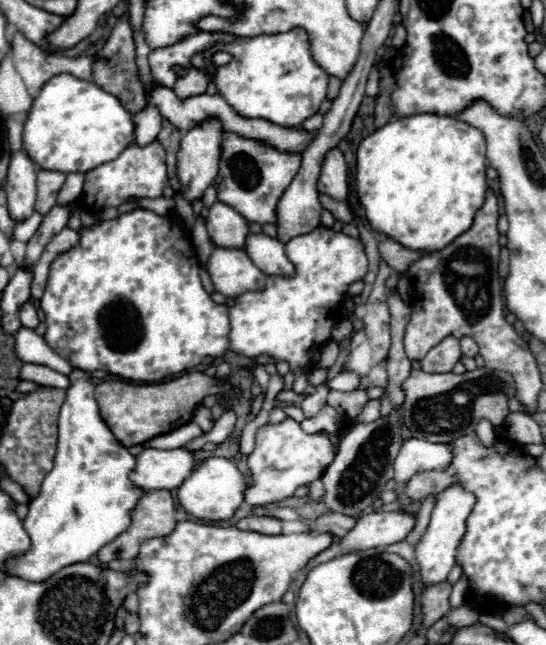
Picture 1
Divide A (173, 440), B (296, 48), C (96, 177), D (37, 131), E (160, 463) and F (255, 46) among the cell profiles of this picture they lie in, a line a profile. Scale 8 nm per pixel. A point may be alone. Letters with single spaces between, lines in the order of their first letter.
A
B F
C
D
E

